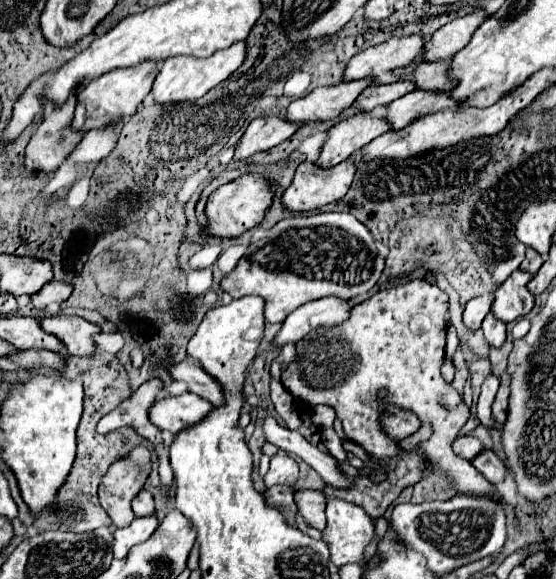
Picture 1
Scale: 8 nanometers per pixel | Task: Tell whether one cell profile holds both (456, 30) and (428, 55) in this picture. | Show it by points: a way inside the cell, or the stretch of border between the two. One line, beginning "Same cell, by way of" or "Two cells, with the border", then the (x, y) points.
Same cell, by way of (446, 46)

